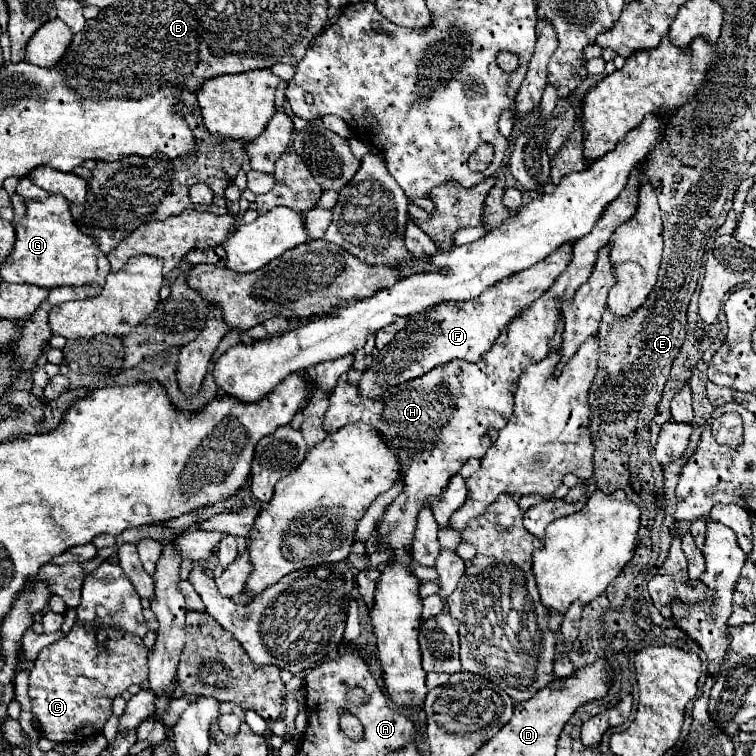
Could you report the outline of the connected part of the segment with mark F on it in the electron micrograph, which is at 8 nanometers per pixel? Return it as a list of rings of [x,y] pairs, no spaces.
[[[564,244],[564,248],[556,248],[556,252],[548,256],[548,260],[542,260],[532,268],[506,276],[504,280],[496,282],[492,288],[486,288],[486,292],[482,292],[476,300],[444,302],[432,306],[420,316],[410,316],[408,326],[402,332],[398,332],[396,338],[376,354],[372,366],[362,374],[358,382],[360,396],[376,400],[388,388],[424,376],[436,366],[448,364],[452,360],[466,360],[466,362],[480,360],[492,348],[496,336],[510,324],[510,320],[516,318],[526,306],[534,304],[568,268],[570,260],[572,260],[572,246]]]

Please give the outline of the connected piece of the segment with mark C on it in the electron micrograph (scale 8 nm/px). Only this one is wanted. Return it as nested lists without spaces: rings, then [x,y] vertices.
[[[76,620],[66,638],[46,646],[40,652],[30,672],[28,696],[32,702],[32,714],[38,720],[44,736],[54,742],[70,744],[70,742],[84,742],[88,736],[100,734],[104,722],[112,716],[112,700],[122,692],[126,692],[132,684],[140,684],[148,678],[146,656],[148,648],[142,644],[142,638],[124,632],[122,628],[112,628],[112,632],[108,632],[108,648],[100,648],[100,644],[96,644],[96,628],[92,628],[92,624],[86,626],[80,624],[80,620]]]

